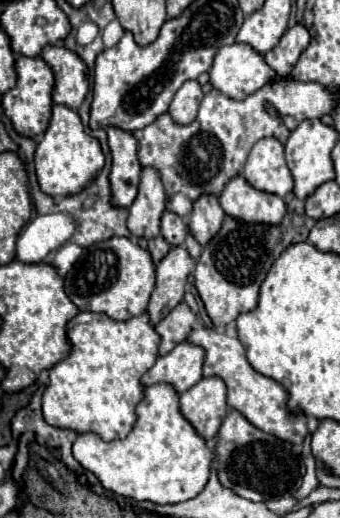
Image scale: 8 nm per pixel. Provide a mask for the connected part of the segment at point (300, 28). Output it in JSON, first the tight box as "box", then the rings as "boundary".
{"box":[265,24,309,76],"boundary":[[[295,24],[293,28],[289,28],[283,36],[281,36],[281,42],[269,50],[265,54],[265,60],[267,64],[279,74],[279,76],[289,76],[295,62],[299,60],[301,52],[309,46],[309,30],[303,26],[303,24]]]}

